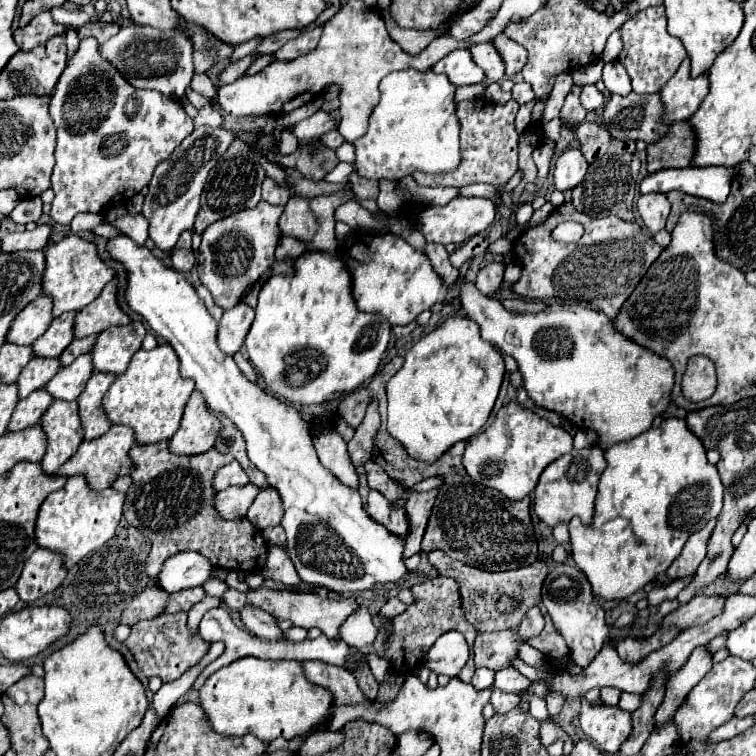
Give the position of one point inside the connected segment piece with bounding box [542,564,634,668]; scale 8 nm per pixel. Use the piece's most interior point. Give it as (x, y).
(569, 600)

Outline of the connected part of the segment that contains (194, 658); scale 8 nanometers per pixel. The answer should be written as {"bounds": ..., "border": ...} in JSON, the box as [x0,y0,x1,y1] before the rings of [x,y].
{"bounds":[124,612,210,682],"border":[[[186,612],[160,614],[152,620],[142,620],[132,626],[130,636],[124,640],[124,646],[132,652],[138,668],[146,676],[158,676],[162,682],[172,682],[206,656],[206,652],[210,650],[210,642],[202,640],[200,634],[190,632],[186,618]]]}

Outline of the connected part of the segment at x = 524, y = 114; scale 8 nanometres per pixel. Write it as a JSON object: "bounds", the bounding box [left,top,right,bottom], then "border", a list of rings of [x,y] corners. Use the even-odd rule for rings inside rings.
{"bounds":[515,96,547,135],"border":[[[547,96],[535,97],[532,102],[528,102],[520,106],[515,119],[516,130],[520,135],[531,123],[531,114],[535,103],[538,101],[543,101]]]}

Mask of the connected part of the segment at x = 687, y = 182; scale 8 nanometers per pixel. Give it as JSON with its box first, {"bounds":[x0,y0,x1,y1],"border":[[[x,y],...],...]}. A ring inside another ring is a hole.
{"bounds":[640,166,734,204],"border":[[[722,166],[660,170],[656,174],[646,176],[640,182],[640,192],[668,194],[670,190],[682,190],[684,194],[706,198],[714,204],[724,204],[724,200],[730,194],[732,176],[734,168],[722,168]]]}

